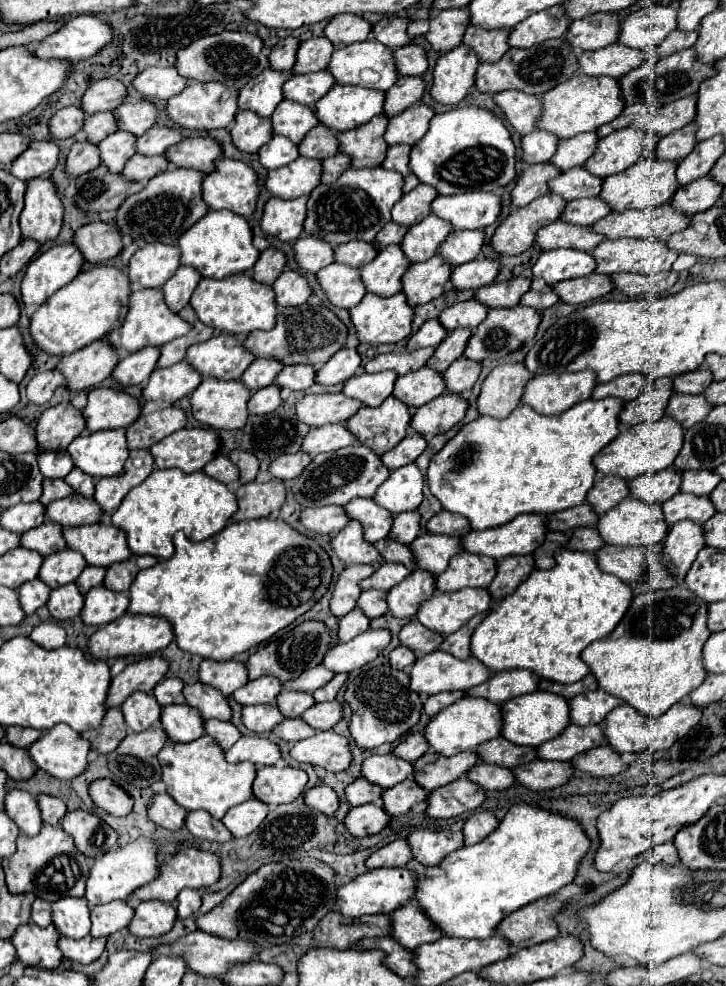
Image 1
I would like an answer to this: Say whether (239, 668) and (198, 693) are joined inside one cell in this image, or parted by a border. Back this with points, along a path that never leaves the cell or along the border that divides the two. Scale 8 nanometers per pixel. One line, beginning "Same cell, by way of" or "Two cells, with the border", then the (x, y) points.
Two cells, with the border (199, 681), (201, 683), (209, 684), (210, 686), (217, 688), (222, 694), (224, 694), (225, 697), (227, 697)

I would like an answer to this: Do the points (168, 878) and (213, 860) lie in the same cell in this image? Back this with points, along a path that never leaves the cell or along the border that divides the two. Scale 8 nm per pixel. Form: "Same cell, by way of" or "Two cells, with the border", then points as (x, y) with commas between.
Same cell, by way of (186, 872), (198, 868)

